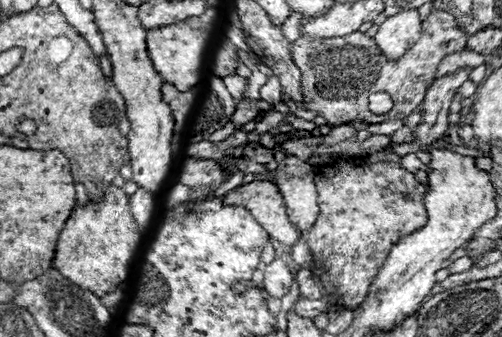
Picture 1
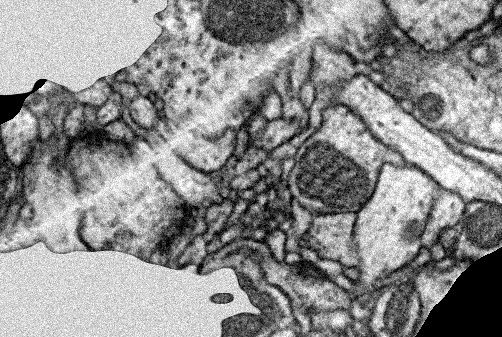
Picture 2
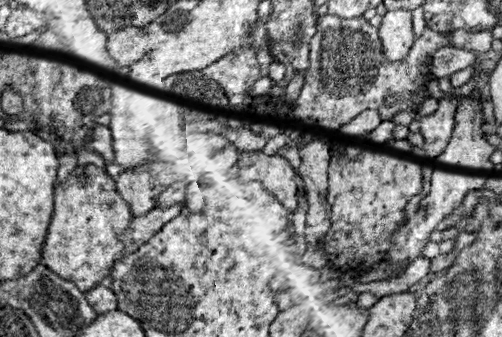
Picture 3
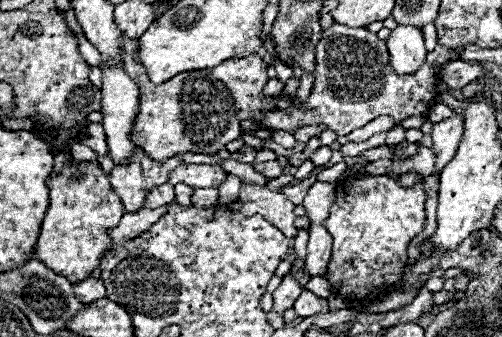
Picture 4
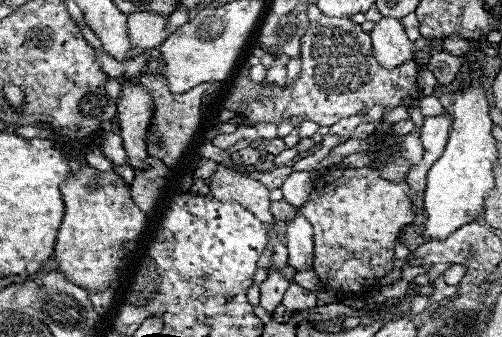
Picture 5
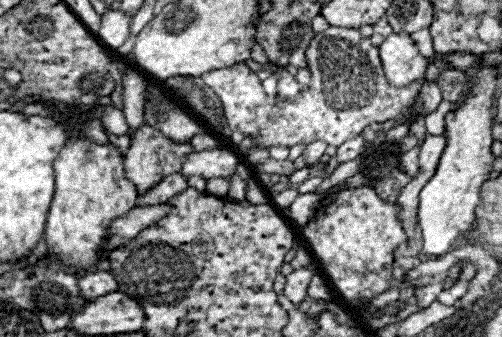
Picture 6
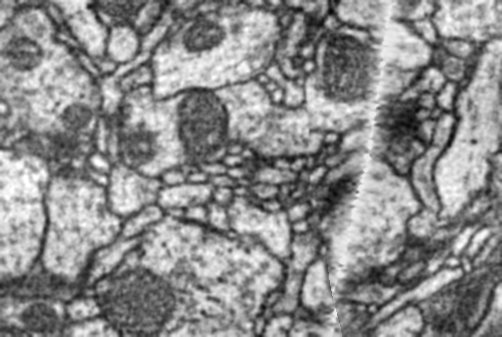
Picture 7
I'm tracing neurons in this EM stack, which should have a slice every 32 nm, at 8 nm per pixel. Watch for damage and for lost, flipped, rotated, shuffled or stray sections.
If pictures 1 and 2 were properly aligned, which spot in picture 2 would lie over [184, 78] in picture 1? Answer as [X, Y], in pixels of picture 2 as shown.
[390, 176]

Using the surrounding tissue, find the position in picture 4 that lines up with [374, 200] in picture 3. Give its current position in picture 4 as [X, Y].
[377, 233]

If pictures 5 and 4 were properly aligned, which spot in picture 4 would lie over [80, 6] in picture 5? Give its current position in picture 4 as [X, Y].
[69, 0]

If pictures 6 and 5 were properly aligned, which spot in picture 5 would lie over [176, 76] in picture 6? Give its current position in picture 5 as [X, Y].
[211, 81]

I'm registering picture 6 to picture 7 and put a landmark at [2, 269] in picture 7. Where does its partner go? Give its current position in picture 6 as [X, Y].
[7, 243]

